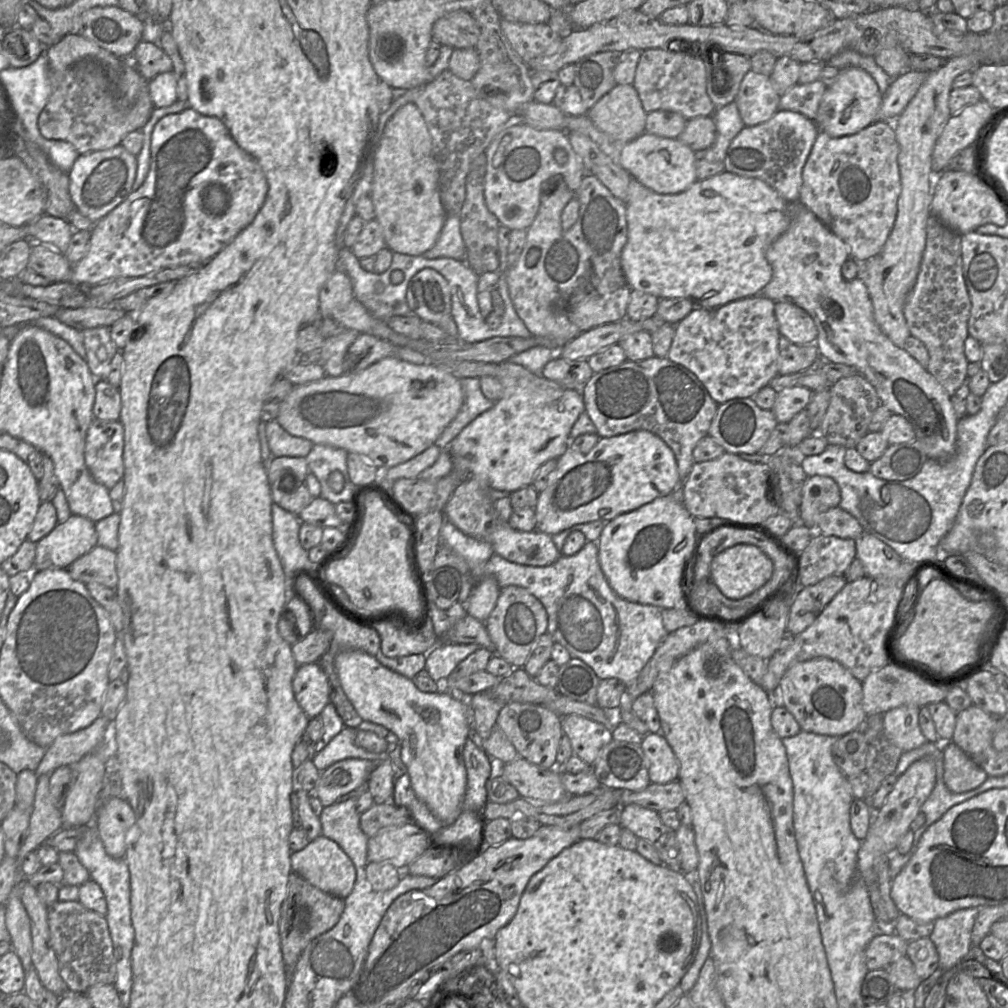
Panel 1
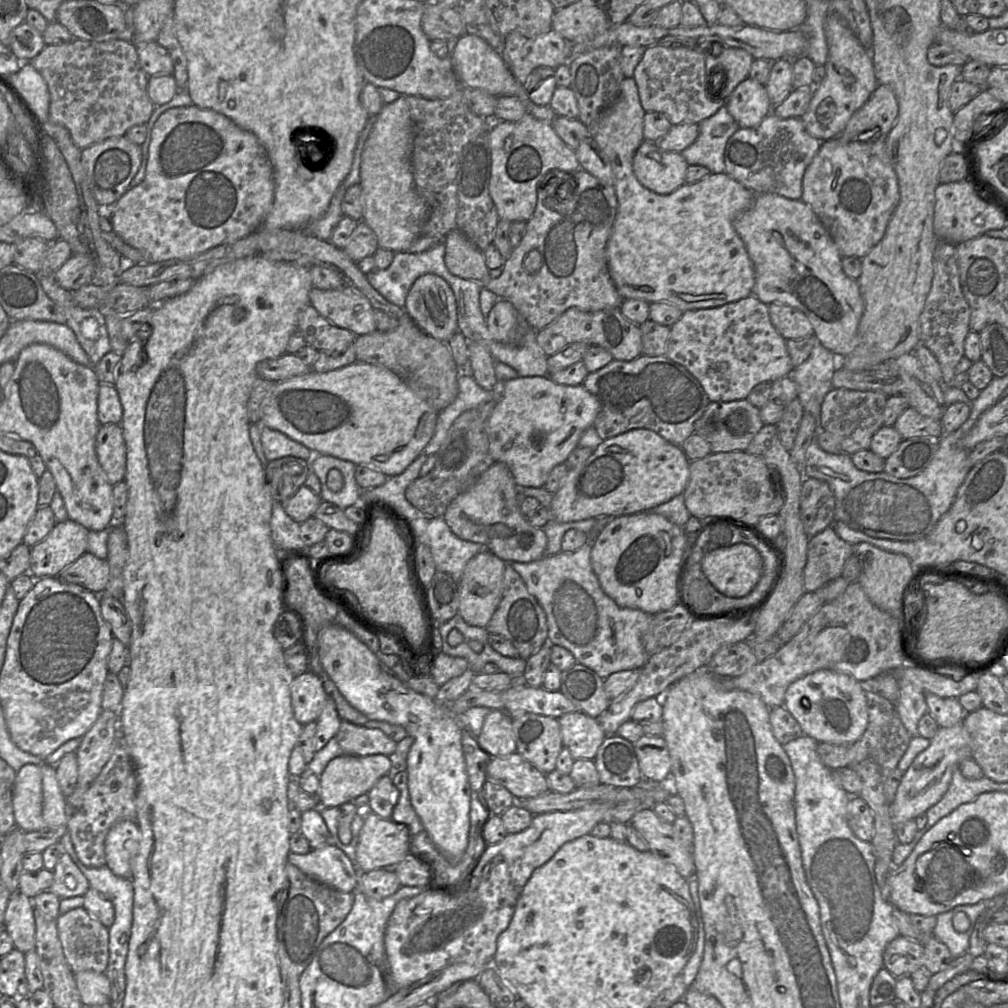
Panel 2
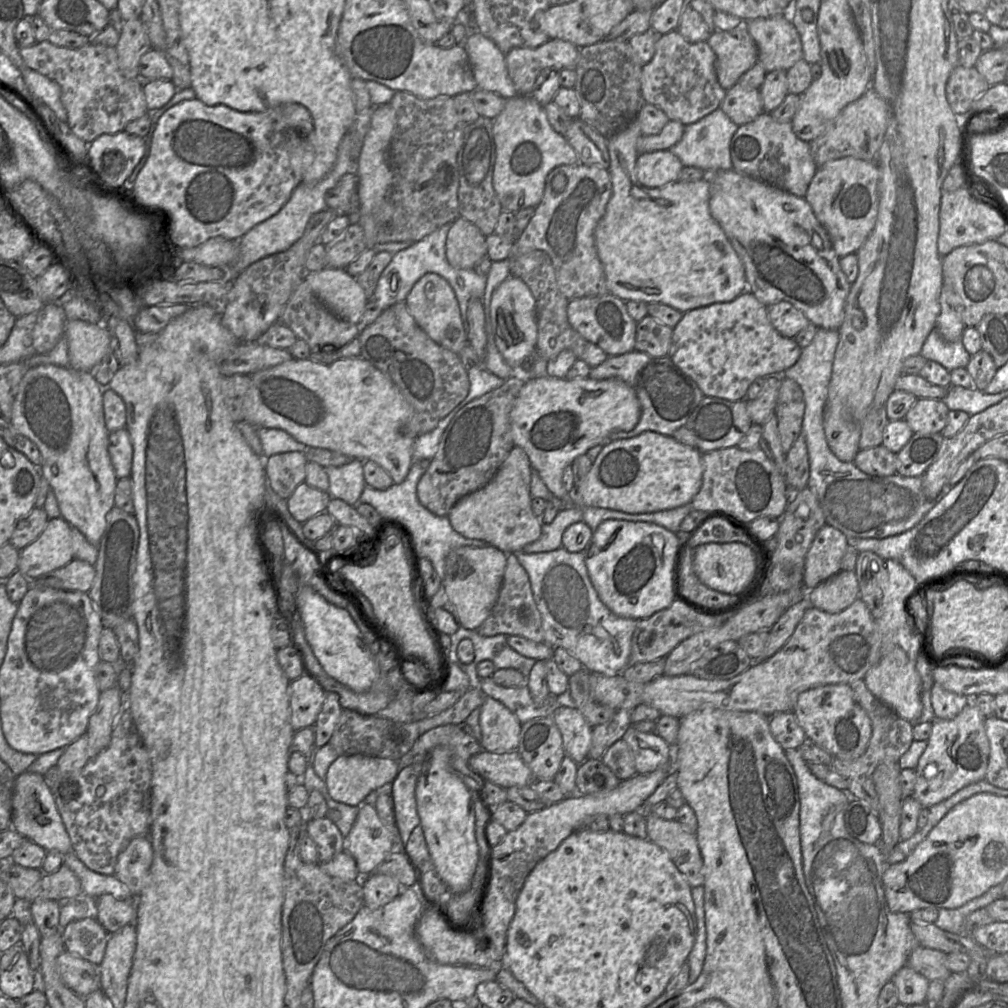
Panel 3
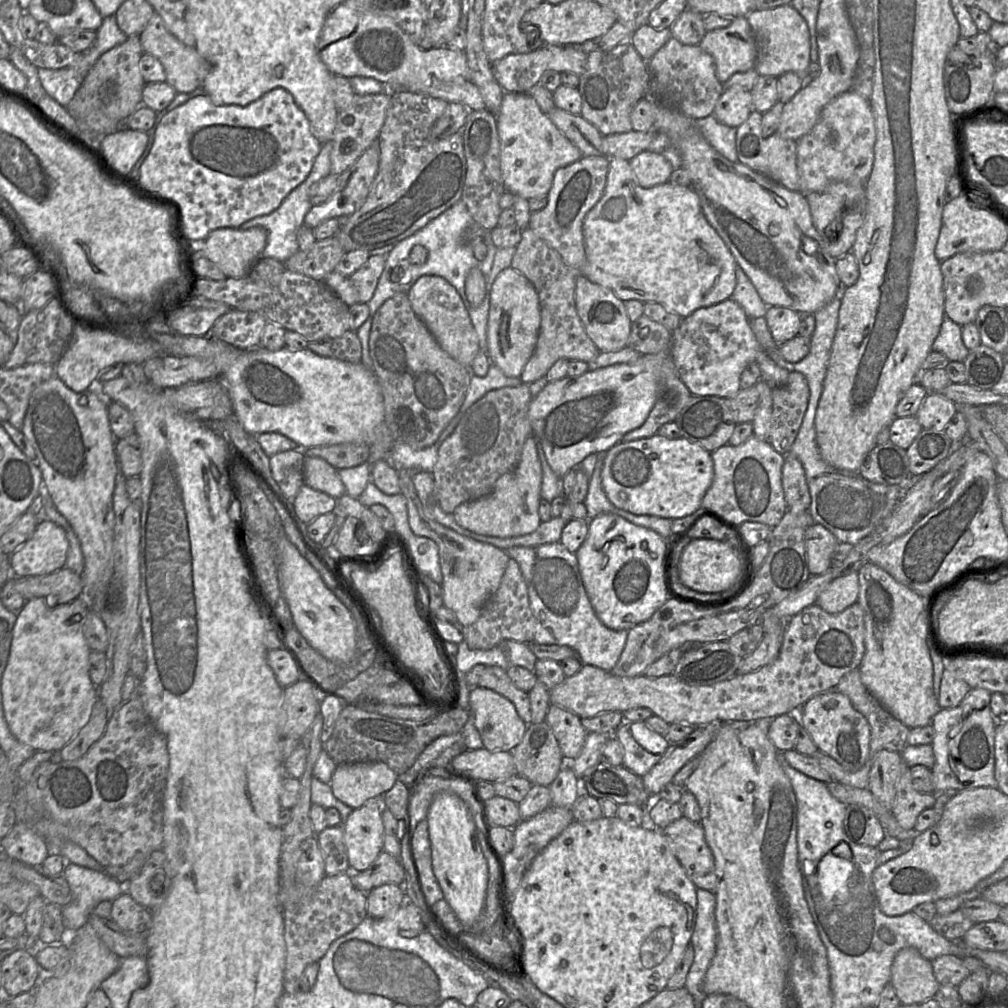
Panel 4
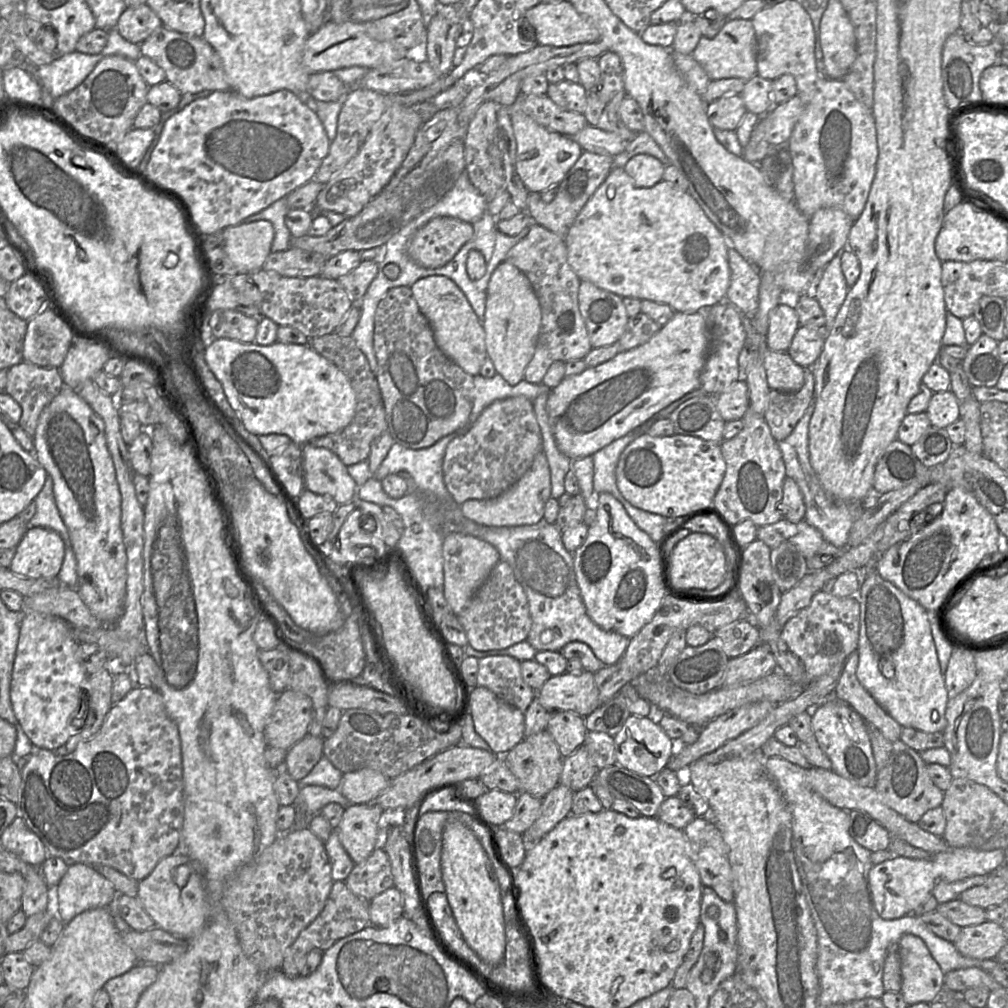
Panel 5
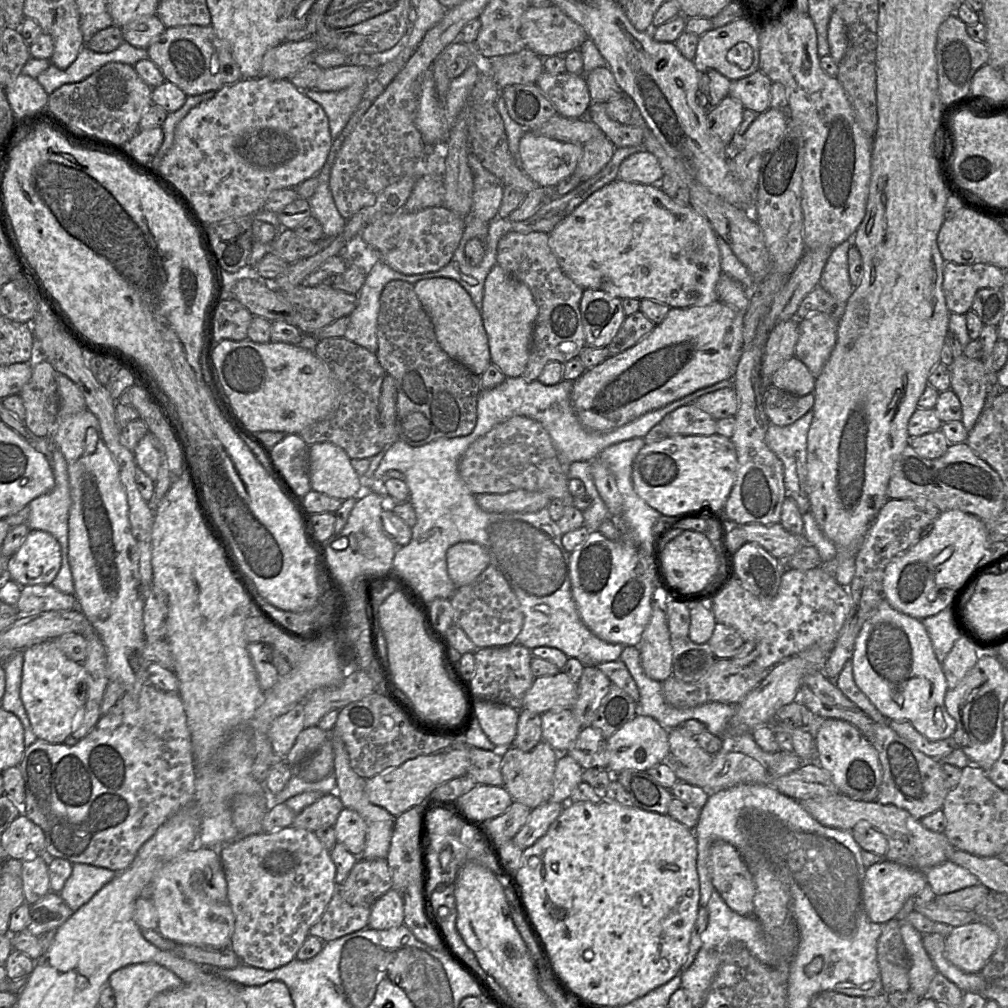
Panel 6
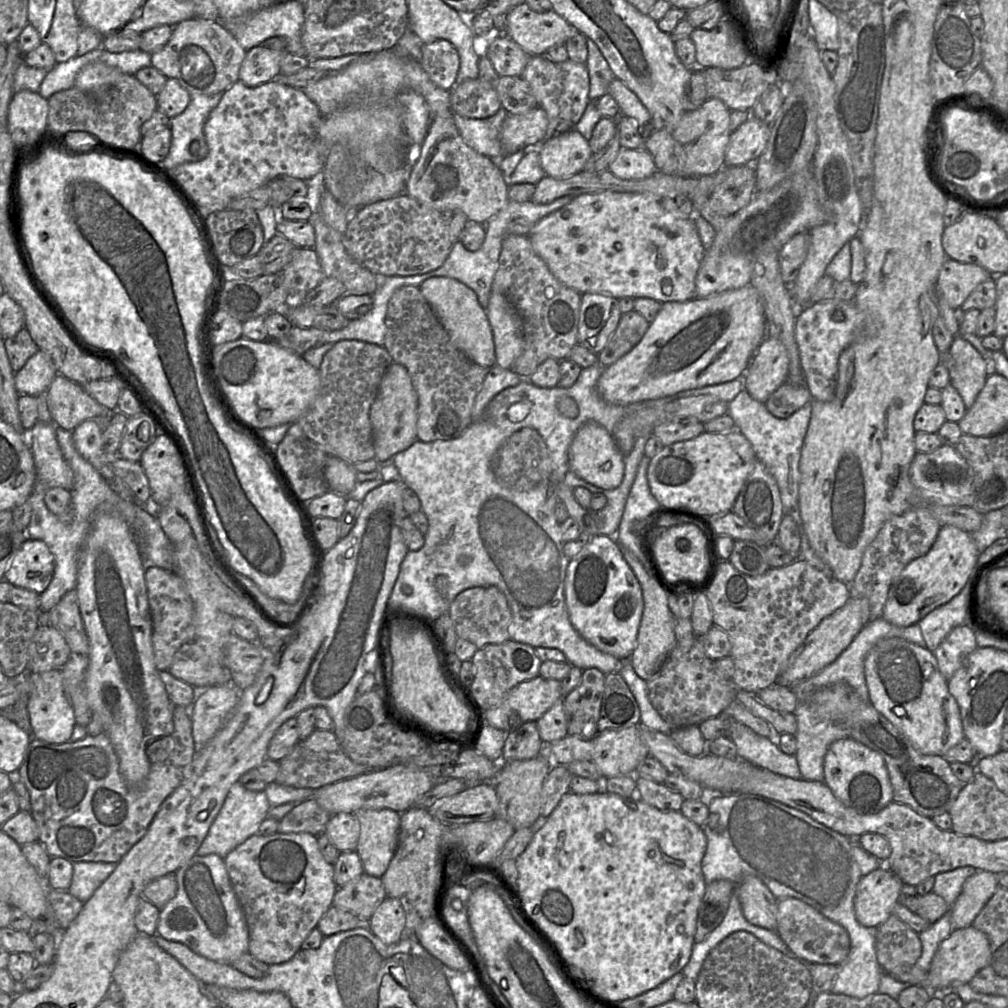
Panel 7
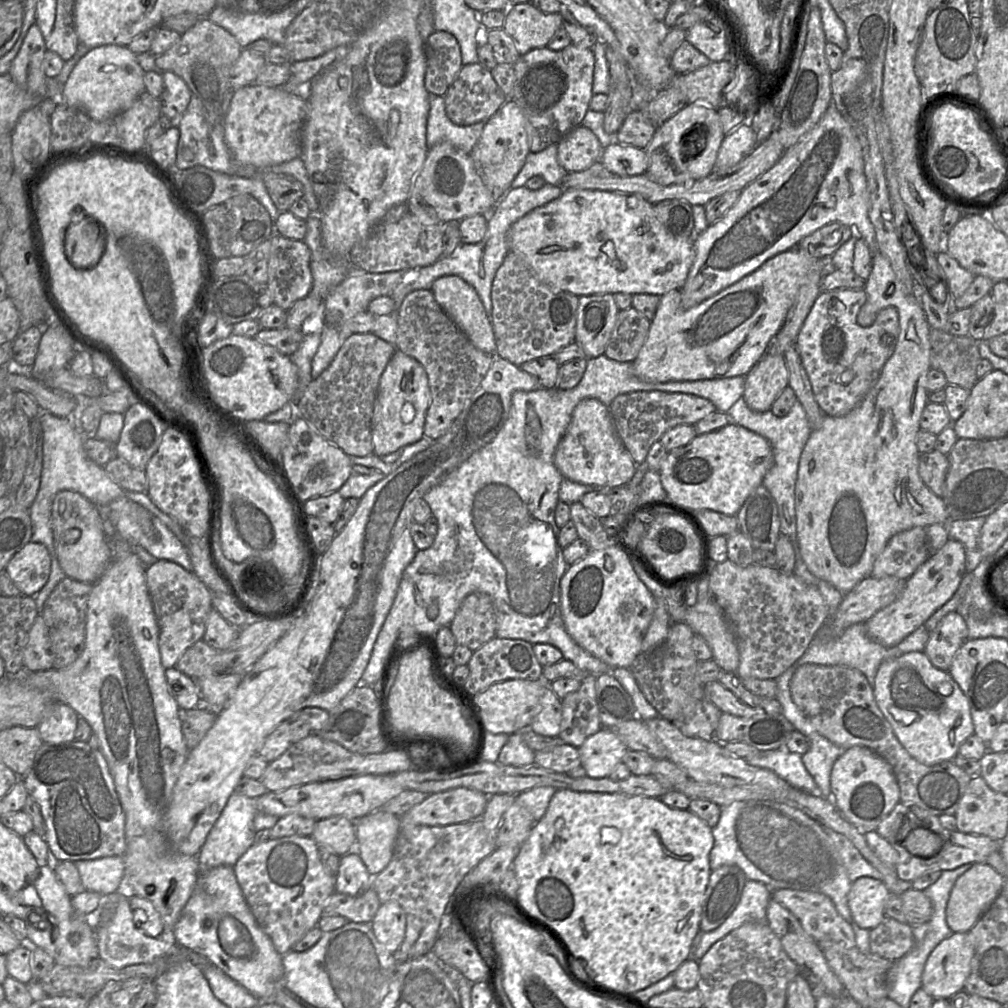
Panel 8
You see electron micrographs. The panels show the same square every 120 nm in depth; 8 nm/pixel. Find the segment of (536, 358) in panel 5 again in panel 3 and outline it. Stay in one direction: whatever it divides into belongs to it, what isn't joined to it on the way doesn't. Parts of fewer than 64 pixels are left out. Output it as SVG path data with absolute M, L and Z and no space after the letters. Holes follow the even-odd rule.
M533 250L511 261L511 274L526 283L536 302L538 338L535 357L548 361L564 350L571 350L578 359L585 361L591 368L603 363L609 356L596 344L580 335L568 321L567 307L570 300L557 286L556 273L550 256L542 250Z

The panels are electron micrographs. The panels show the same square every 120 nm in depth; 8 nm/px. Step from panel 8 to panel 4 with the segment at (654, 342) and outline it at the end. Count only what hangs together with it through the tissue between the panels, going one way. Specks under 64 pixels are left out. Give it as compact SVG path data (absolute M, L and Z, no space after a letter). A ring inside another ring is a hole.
M669 350L659 352L656 354L643 354L633 363L619 363L610 365L596 370L588 370L580 376L569 377L566 376L557 381L548 382L548 384L541 390L541 392L532 398L529 405L529 421L533 430L533 436L541 443L546 459L553 472L564 478L566 473L577 468L577 466L590 454L599 453L605 454L614 445L621 442L625 434L642 426L651 412L658 396L658 386L660 385L660 378L665 378L665 374L676 374L676 366L672 360Z

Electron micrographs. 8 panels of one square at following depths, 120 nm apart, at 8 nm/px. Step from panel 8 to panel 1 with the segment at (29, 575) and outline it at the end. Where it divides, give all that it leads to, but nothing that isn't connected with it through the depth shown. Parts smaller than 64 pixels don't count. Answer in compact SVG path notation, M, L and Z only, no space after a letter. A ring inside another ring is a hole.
M72 514L64 523L55 528L36 543L34 569L36 571L49 568L68 568L75 560L88 553L97 545L95 523L90 519Z

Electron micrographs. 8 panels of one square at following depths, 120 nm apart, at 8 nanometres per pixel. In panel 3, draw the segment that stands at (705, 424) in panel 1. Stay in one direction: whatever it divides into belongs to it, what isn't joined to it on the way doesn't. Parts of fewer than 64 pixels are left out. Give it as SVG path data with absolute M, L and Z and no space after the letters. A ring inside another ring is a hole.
M633 350L609 356L603 363L591 368L589 377L595 380L608 378L623 380L634 389L641 406L641 417L635 428L631 431L615 432L608 441L632 438L644 431L672 436L678 428L686 424L691 413L705 397L694 380L682 372L668 355L653 357L645 352Z

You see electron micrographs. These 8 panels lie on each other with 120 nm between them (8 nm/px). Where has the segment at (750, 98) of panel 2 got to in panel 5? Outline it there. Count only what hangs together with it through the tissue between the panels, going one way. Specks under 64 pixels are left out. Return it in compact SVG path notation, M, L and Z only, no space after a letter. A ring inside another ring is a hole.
M728 95L706 105L706 114L713 128L735 131L747 112L741 96Z

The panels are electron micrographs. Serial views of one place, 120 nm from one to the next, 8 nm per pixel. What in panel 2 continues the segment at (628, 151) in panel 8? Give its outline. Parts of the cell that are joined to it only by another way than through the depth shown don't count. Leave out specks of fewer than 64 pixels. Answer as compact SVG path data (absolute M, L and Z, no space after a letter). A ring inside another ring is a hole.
M644 140L633 158L638 181L657 194L670 194L686 183L689 164L679 152L664 151L656 142Z

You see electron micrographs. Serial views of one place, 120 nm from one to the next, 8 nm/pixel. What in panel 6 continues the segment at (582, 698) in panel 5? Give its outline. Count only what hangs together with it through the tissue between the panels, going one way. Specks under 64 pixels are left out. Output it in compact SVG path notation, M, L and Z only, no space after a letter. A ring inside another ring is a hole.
M563 671L535 678L523 699L523 709L543 714L552 709L572 708L578 691L577 682Z

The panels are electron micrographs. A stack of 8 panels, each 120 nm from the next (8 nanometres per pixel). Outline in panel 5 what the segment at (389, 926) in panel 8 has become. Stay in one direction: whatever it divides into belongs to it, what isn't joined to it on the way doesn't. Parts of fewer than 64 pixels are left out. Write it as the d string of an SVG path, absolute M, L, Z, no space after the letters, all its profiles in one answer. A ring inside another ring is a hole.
M395 886L385 890L369 902L369 918L373 926L387 927L402 916L402 897Z

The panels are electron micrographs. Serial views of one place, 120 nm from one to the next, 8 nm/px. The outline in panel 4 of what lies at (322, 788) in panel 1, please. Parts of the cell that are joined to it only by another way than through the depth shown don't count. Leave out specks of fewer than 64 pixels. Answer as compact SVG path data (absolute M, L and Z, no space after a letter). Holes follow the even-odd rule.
M383 762L340 764L332 775L330 786L338 800L358 809L369 800L383 797L397 777Z

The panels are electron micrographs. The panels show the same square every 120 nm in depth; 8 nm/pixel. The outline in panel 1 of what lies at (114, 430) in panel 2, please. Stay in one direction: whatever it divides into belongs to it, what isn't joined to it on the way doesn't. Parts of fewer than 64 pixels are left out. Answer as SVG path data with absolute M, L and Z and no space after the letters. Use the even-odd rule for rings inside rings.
M94 418L88 428L85 463L93 478L108 489L124 477L124 427L120 420Z

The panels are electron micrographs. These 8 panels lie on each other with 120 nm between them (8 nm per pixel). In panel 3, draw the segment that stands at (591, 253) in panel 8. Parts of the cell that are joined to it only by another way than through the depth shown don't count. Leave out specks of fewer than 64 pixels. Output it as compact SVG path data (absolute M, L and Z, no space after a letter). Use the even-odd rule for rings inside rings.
M636 117L624 130L606 137L613 192L596 227L595 243L609 292L623 301L662 303L682 313L713 303L733 301L747 291L748 284L743 262L710 213L709 180L678 180L661 188L642 186L636 177L637 141L640 136L642 132Z

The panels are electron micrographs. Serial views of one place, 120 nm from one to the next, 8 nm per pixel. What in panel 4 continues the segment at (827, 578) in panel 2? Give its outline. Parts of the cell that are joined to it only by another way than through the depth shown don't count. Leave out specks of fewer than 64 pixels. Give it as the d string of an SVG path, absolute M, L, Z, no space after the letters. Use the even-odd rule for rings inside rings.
M814 523L804 535L810 576L820 575L831 567L831 555L838 545L837 538L824 526Z

